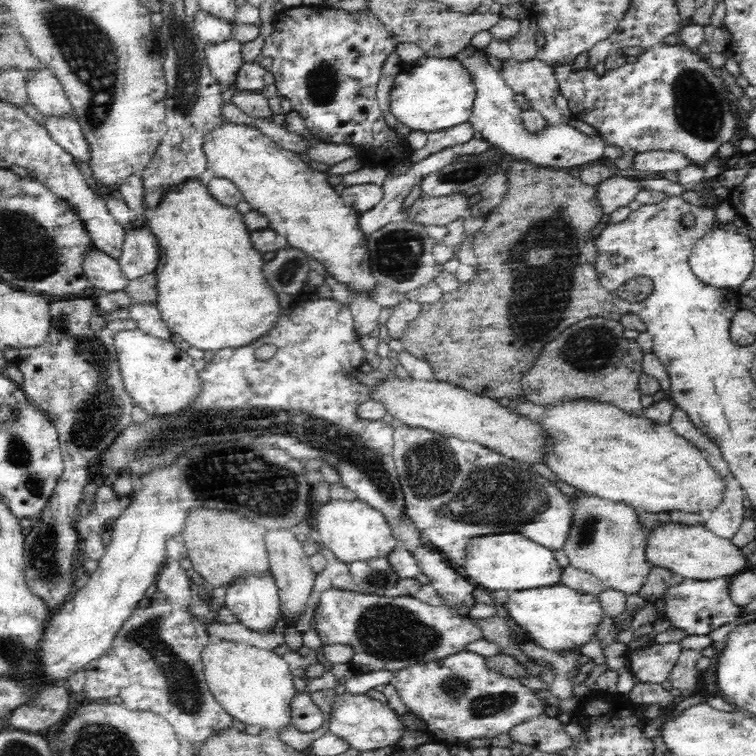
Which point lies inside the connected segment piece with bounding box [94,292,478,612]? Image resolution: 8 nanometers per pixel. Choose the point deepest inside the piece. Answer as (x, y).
(303, 400)

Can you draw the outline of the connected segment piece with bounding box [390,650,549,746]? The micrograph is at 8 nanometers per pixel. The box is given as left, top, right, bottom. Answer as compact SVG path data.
M468 650L398 670L390 680L390 684L398 692L406 710L425 722L426 730L431 733L435 742L441 742L446 746L465 745L474 738L491 739L497 734L507 733L514 723L529 716L545 714L546 706L549 705L537 697L535 690L520 683L518 678L492 672L486 667L485 656Z

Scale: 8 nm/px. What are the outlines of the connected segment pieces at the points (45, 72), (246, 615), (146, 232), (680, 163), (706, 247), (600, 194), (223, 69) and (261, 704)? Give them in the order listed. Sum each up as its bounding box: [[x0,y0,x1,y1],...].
[[25,69,73,116],[224,571,280,633],[117,227,159,280],[634,150,690,172],[689,230,754,288],[596,175,642,214],[204,37,244,86],[200,640,297,738]]

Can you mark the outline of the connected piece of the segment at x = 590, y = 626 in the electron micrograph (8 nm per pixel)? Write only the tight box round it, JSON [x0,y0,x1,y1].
[507,582,603,654]

